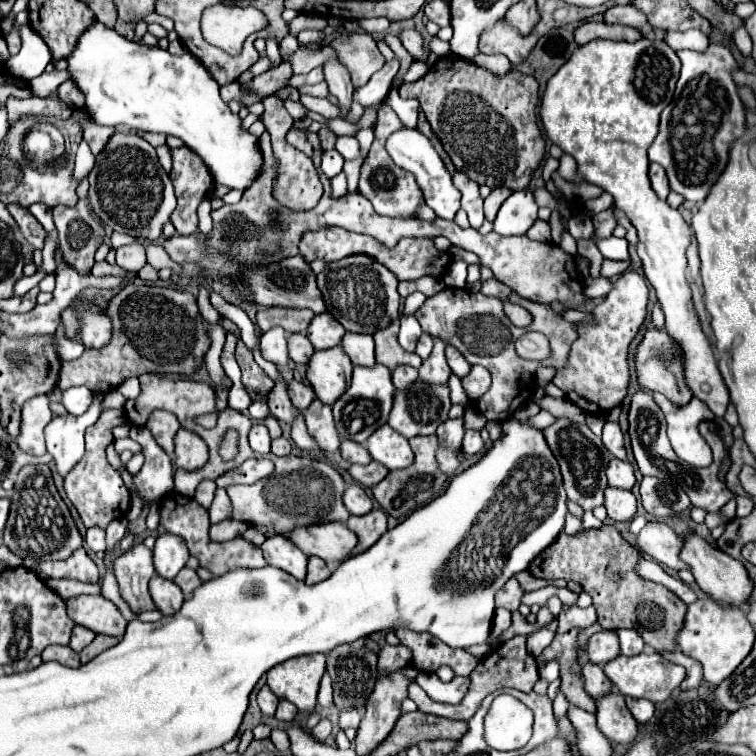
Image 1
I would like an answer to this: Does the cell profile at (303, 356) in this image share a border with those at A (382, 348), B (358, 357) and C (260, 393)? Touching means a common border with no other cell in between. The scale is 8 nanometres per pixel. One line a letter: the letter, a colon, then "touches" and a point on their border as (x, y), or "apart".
A: apart
B: apart
C: apart

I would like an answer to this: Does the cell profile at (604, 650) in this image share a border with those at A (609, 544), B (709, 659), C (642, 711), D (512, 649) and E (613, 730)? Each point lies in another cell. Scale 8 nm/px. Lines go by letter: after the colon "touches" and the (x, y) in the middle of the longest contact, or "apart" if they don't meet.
A: touches (611, 629)
B: apart
C: apart
D: apart
E: apart

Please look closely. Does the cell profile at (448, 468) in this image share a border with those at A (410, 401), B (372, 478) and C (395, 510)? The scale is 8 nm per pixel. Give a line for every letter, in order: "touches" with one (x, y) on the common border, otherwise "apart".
A: touches (440, 424)
B: apart
C: touches (436, 458)

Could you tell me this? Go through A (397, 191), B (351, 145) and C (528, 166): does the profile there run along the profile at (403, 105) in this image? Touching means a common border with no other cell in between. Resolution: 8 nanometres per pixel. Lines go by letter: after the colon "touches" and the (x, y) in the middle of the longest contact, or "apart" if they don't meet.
A: touches (395, 113)
B: apart
C: touches (408, 97)

